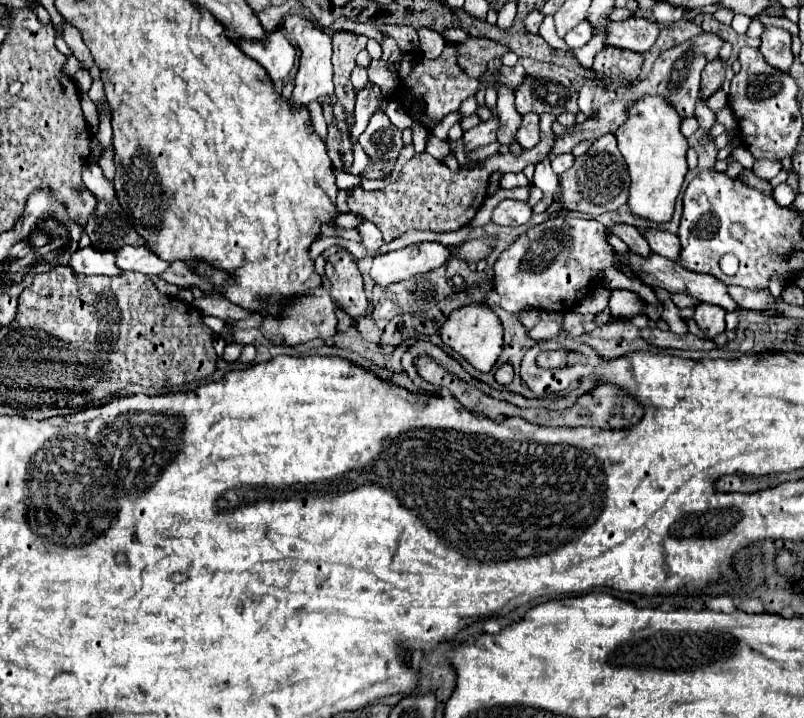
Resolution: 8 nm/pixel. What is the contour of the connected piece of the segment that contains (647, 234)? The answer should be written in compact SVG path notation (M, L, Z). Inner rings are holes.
M644 228L644 238L650 244L652 252L668 258L668 260L676 260L680 254L680 240L676 234L664 232L660 228Z

